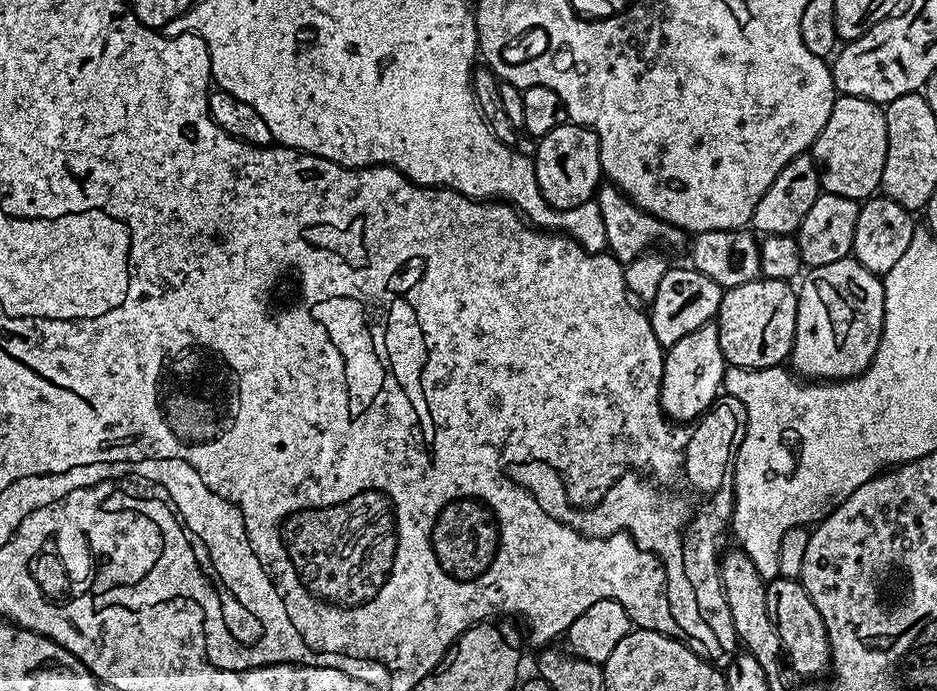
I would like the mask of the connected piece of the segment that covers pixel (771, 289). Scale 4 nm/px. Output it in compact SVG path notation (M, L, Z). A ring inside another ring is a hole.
M759 278L727 289L714 321L718 326L718 342L722 346L725 361L733 368L775 368L783 365L791 357L794 346L798 322L797 295L797 289L787 280Z

